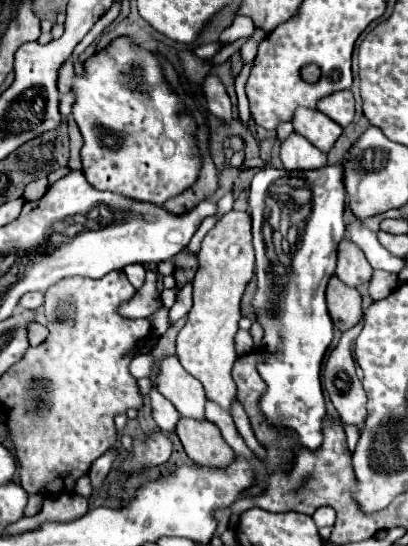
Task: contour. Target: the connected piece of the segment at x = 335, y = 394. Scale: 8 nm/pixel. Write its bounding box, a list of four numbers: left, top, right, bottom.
[323,315,367,433]

